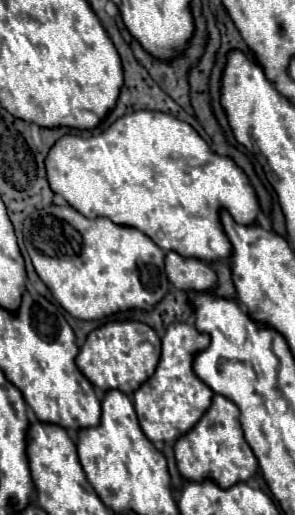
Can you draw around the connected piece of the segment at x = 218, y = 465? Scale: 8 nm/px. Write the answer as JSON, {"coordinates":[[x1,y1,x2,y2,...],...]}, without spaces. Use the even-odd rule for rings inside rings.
{"coordinates":[[215,393,205,415,175,441,175,459,181,475,189,481,213,479,221,487,231,487,239,481,247,481,257,471,257,459,247,445,241,425,239,425,239,409,227,397]]}

